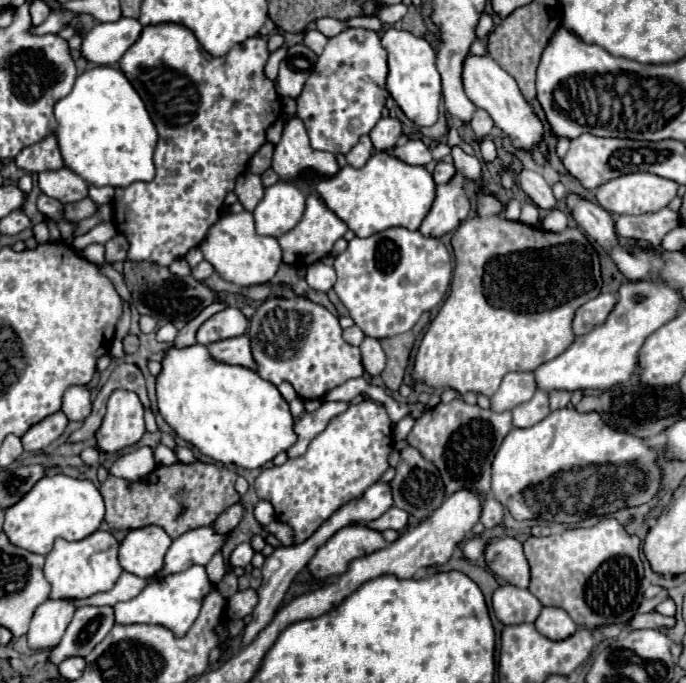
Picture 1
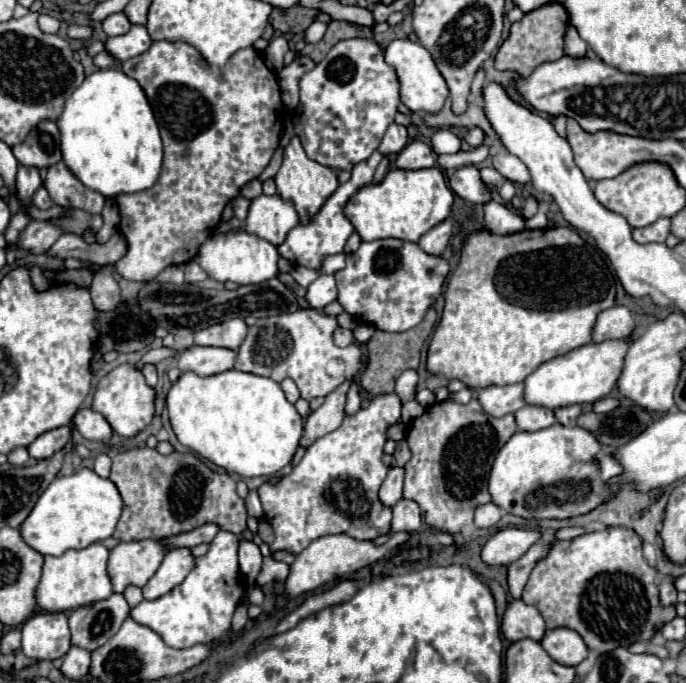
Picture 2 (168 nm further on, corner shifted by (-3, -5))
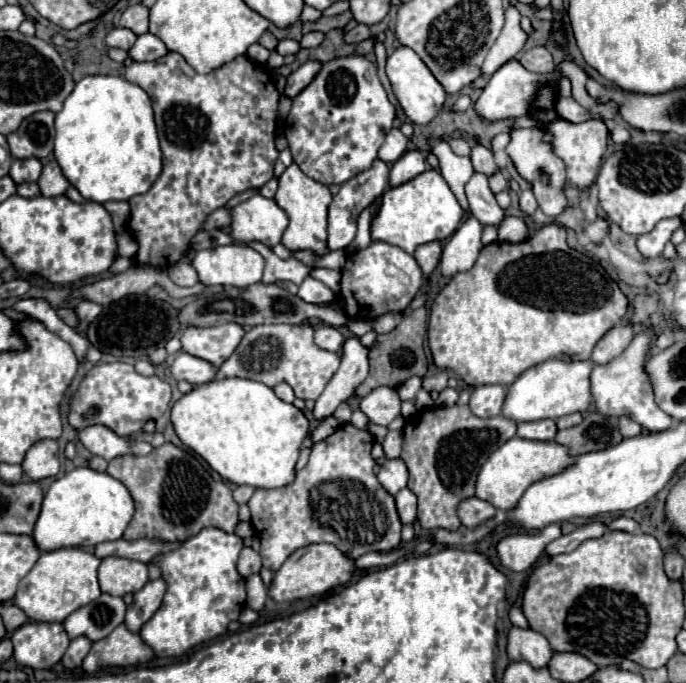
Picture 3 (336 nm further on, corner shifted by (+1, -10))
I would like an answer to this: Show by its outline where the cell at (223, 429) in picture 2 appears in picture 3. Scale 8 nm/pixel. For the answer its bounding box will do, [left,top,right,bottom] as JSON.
[171,378,309,488]

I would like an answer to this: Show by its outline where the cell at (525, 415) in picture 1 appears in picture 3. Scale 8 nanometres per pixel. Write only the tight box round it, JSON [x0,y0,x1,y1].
[517,420,557,440]

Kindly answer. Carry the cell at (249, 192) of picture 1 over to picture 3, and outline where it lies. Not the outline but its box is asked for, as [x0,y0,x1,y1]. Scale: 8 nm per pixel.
[203,208,231,230]

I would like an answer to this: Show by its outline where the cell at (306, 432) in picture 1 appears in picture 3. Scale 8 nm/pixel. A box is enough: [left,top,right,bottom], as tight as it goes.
[313,338,369,420]

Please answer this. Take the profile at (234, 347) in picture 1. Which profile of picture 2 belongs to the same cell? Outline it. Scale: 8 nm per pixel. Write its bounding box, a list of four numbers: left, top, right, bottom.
[179,345,237,377]

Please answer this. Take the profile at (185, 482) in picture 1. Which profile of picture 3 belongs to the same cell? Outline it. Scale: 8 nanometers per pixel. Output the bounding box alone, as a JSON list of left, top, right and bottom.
[107,444,239,542]

